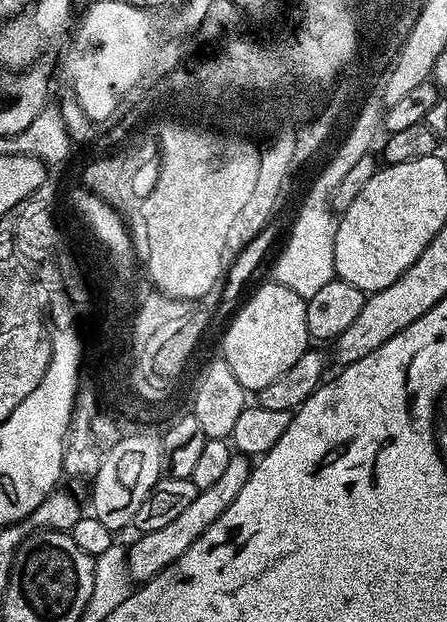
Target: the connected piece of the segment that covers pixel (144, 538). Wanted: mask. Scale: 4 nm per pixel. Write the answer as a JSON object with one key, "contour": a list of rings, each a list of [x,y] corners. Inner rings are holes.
{"contour":[[[232,452],[229,464],[225,472],[217,479],[217,483],[201,489],[197,499],[193,499],[193,503],[189,503],[189,507],[185,507],[185,511],[181,511],[177,519],[172,519],[167,526],[160,527],[158,531],[139,533],[136,541],[127,549],[127,574],[131,577],[132,582],[142,583],[153,579],[153,575],[157,575],[165,567],[181,559],[181,555],[185,555],[185,551],[189,551],[189,547],[193,547],[193,543],[197,543],[197,539],[205,535],[208,527],[217,523],[221,515],[225,515],[229,503],[237,499],[237,491],[245,487],[245,479],[249,479],[252,468],[252,458],[245,453]]]}

